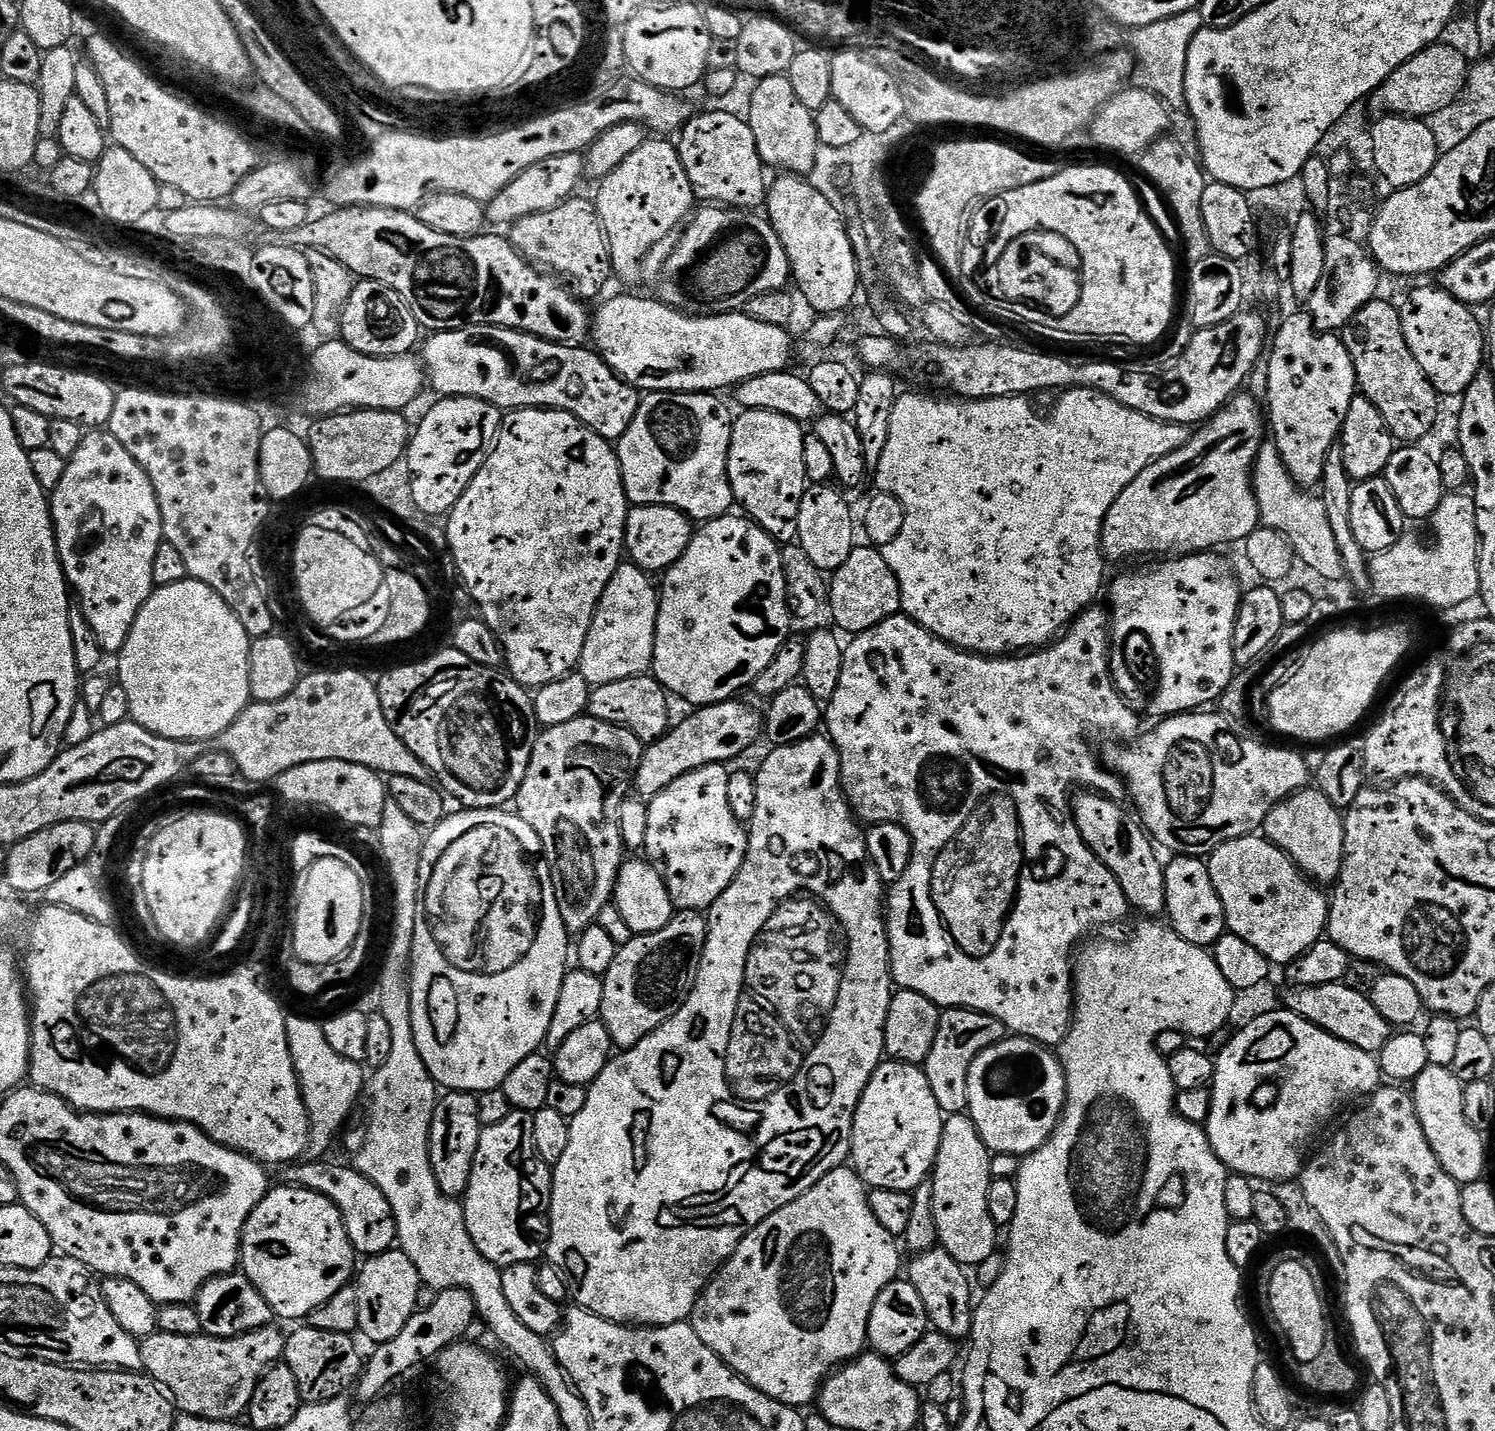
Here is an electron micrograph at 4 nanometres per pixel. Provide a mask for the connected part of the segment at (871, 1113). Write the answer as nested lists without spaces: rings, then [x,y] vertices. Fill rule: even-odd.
[[[888,1058],[876,1067],[862,1098],[856,1107],[852,1123],[851,1167],[869,1189],[902,1190],[915,1192],[924,1180],[932,1175],[936,1164],[938,1146],[942,1142],[942,1130],[946,1117],[930,1091],[930,1082],[926,1082],[923,1067],[914,1064],[903,1064]]]

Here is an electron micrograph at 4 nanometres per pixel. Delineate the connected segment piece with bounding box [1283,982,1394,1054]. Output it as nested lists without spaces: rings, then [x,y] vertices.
[[[1327,984],[1313,988],[1296,988],[1288,990],[1284,996],[1283,1007],[1290,1012],[1297,1012],[1314,1026],[1326,1030],[1334,1038],[1342,1042],[1350,1042],[1350,1046],[1358,1046],[1358,1050],[1366,1050],[1379,1054],[1382,1046],[1394,1035],[1393,1025],[1378,1014],[1374,1002],[1365,993],[1351,988],[1349,984]]]

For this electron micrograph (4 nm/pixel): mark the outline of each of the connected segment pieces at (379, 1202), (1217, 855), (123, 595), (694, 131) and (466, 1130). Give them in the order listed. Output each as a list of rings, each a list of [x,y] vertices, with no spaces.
[[[304,1162],[299,1166],[289,1167],[287,1183],[330,1198],[330,1202],[334,1202],[334,1206],[342,1214],[342,1222],[346,1226],[346,1234],[353,1250],[361,1257],[393,1251],[398,1244],[396,1219],[394,1210],[390,1210],[390,1202],[386,1202],[386,1194],[382,1194],[382,1190],[378,1190],[378,1186],[374,1186],[374,1182],[370,1182],[370,1178],[366,1178],[354,1166],[343,1168],[340,1164],[328,1163]]]
[[[1260,834],[1243,836],[1234,842],[1218,846],[1206,860],[1214,890],[1222,898],[1224,913],[1228,919],[1227,931],[1238,938],[1246,938],[1254,950],[1262,950],[1273,965],[1287,966],[1299,956],[1306,954],[1325,935],[1328,926],[1328,909],[1330,900],[1323,896],[1321,889],[1301,872],[1288,853],[1274,846]]]
[[[92,430],[82,438],[82,446],[67,460],[66,474],[62,474],[62,482],[50,493],[50,507],[52,510],[52,529],[56,531],[56,549],[60,555],[60,565],[68,579],[69,589],[74,593],[86,622],[98,640],[98,646],[104,654],[118,654],[126,646],[126,638],[130,638],[132,623],[136,621],[136,615],[142,610],[142,606],[152,597],[154,585],[154,554],[158,554],[158,546],[165,543],[164,531],[162,530],[162,514],[158,510],[158,498],[154,494],[154,486],[150,478],[146,478],[146,470],[134,462],[134,457],[126,451],[126,446],[114,438],[114,434],[107,430]]]
[[[721,110],[704,112],[701,116],[693,115],[678,133],[678,147],[686,178],[690,178],[692,193],[695,194],[697,201],[707,202],[712,206],[745,210],[759,209],[765,203],[770,184],[767,179],[764,181],[766,166],[758,154],[758,146],[754,142],[754,134],[748,123]]]
[[[449,1091],[437,1099],[428,1145],[430,1166],[434,1170],[434,1178],[438,1178],[442,1194],[460,1198],[470,1186],[470,1170],[474,1166],[474,1154],[478,1154],[480,1129],[478,1102],[473,1093]]]

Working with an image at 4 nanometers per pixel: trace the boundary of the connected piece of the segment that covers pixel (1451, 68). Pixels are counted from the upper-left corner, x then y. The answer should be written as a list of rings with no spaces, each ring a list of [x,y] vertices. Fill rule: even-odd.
[[[1444,43],[1431,44],[1426,50],[1414,54],[1410,62],[1402,62],[1402,66],[1382,82],[1380,89],[1370,97],[1370,104],[1377,108],[1377,113],[1436,118],[1465,95],[1470,84],[1470,64],[1468,68],[1467,58],[1454,45]]]

